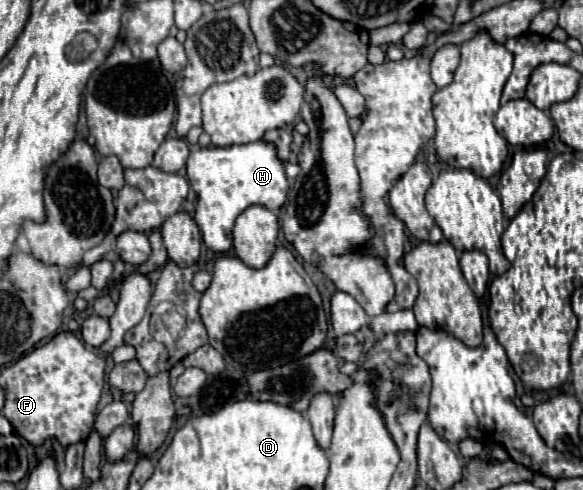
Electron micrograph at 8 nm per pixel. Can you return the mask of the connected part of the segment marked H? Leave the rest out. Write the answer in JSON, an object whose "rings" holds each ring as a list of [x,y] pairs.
{"rings":[[[252,142],[240,146],[208,146],[196,152],[190,152],[188,162],[188,180],[198,196],[198,206],[194,212],[194,222],[202,232],[204,244],[218,254],[224,254],[232,248],[232,226],[234,220],[252,204],[278,210],[286,202],[288,180],[284,174],[284,162],[276,154],[276,146],[268,142]]]}

